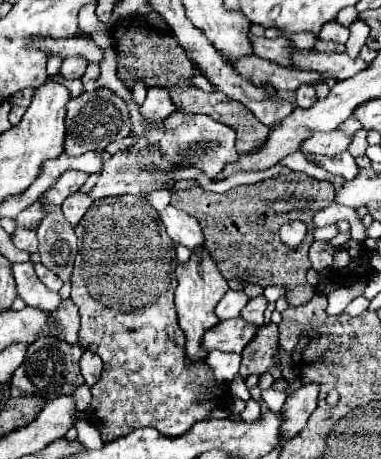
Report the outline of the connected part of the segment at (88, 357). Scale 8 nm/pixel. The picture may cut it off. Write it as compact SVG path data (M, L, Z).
M85 350L80 359L81 373L85 379L85 383L91 387L100 378L103 370L103 362L96 353Z

